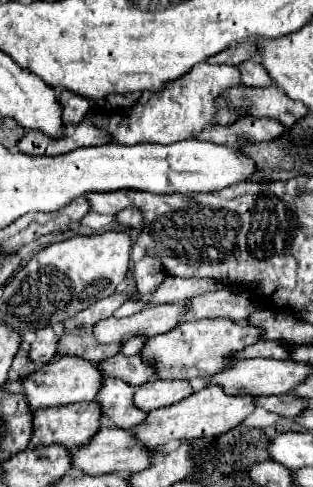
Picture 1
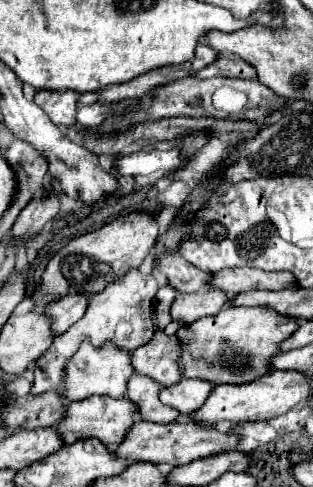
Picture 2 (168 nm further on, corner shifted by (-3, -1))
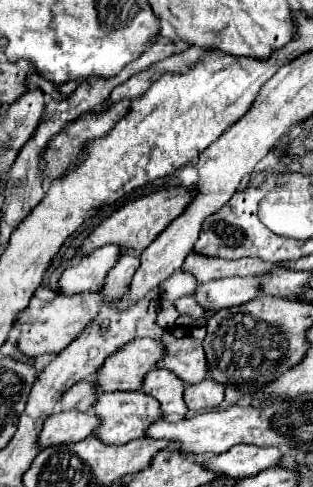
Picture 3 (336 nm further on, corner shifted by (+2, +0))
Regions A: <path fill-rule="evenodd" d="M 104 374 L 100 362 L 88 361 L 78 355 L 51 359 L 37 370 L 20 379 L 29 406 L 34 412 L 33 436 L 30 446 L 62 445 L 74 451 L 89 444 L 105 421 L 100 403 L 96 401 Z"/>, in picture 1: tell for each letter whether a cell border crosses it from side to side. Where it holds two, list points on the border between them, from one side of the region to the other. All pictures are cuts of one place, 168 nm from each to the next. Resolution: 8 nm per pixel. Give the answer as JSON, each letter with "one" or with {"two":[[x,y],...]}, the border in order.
{"A":{"two":[[95,400],[70,402],[66,405],[47,406],[45,408],[40,407],[33,411]]}}

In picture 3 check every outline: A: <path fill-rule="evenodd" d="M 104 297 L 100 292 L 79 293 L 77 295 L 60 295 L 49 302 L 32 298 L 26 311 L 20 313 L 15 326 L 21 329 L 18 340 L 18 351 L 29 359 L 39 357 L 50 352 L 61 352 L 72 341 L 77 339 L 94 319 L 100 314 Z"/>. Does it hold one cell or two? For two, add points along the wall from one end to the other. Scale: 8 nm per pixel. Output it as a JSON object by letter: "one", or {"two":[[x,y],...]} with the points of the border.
{"A":"one"}

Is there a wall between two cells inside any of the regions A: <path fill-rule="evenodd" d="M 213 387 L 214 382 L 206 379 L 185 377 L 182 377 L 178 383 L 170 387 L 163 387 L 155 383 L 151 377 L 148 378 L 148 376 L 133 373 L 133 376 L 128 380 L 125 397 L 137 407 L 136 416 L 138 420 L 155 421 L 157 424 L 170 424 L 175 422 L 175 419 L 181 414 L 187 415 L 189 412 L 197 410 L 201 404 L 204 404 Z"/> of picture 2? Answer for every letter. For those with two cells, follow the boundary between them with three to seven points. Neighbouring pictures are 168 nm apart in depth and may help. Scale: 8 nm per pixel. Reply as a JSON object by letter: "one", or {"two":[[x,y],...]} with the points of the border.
{"A":{"two":[[163,387],[158,393],[158,398],[163,403],[173,407],[180,414]]}}

